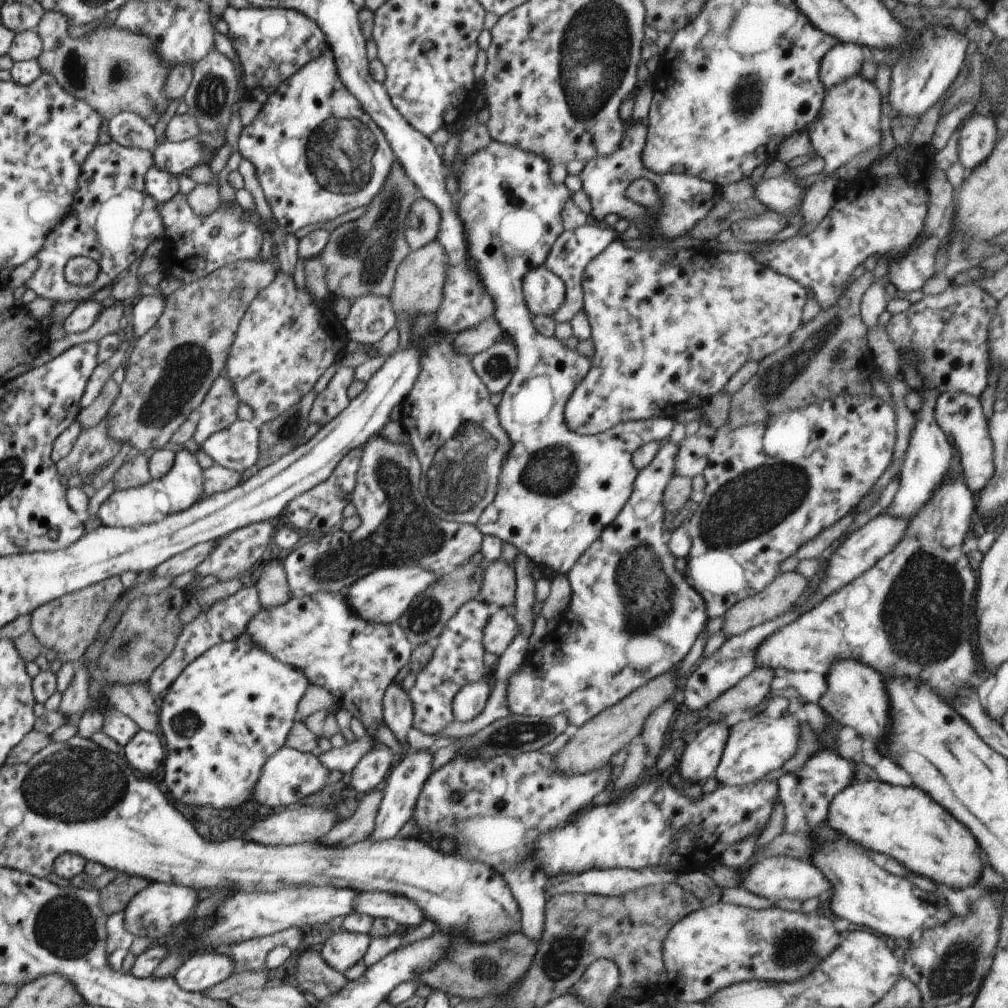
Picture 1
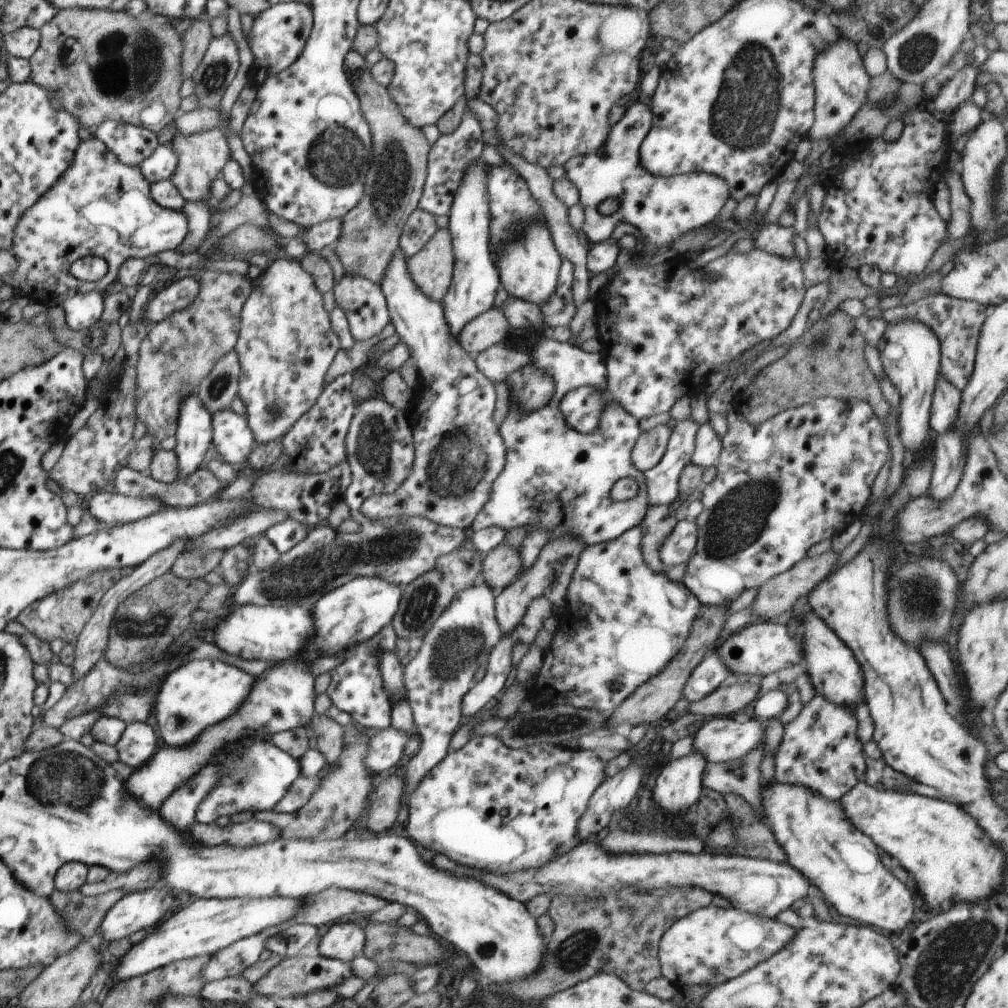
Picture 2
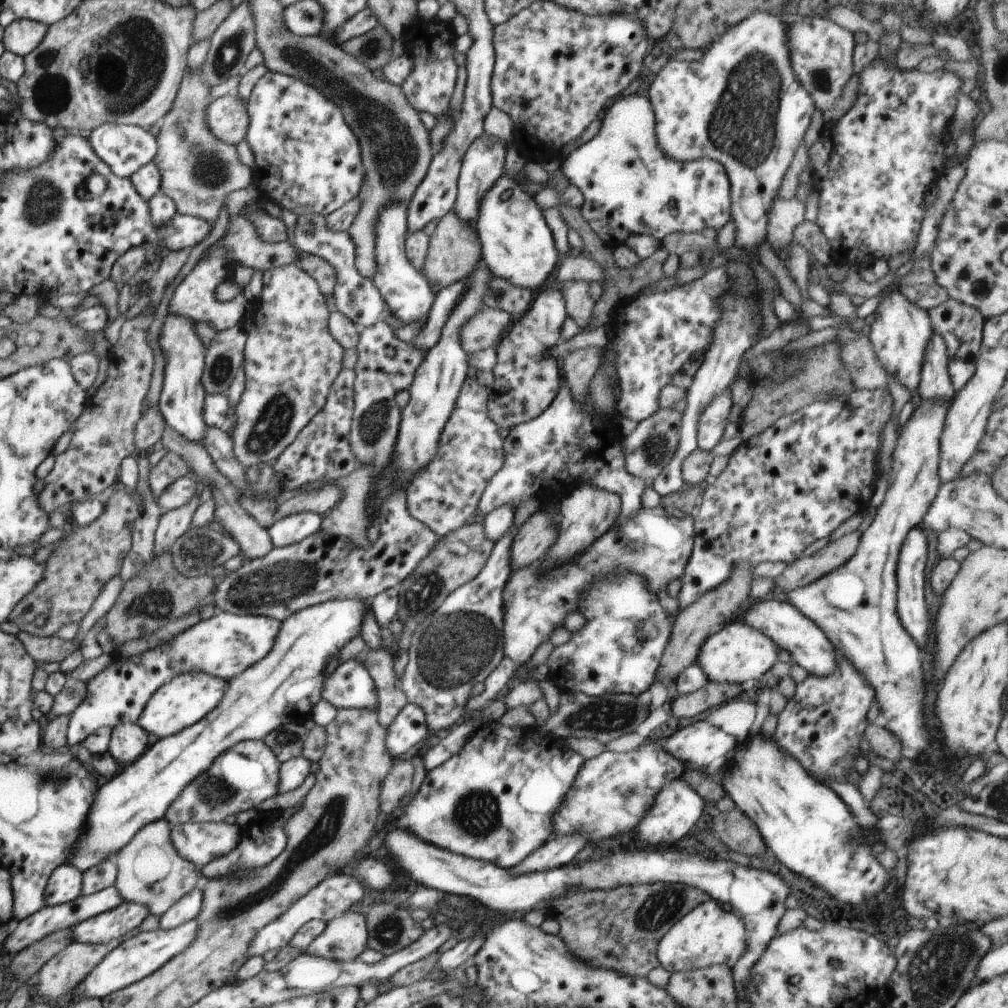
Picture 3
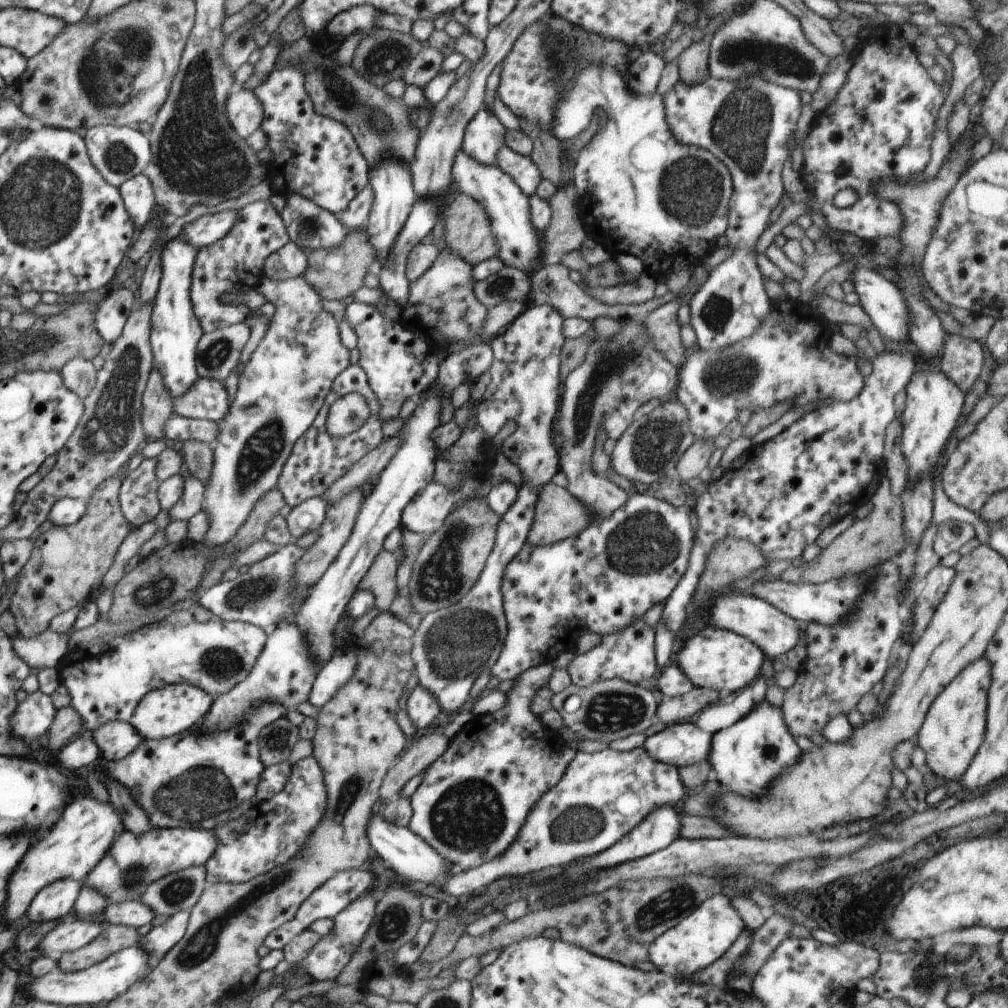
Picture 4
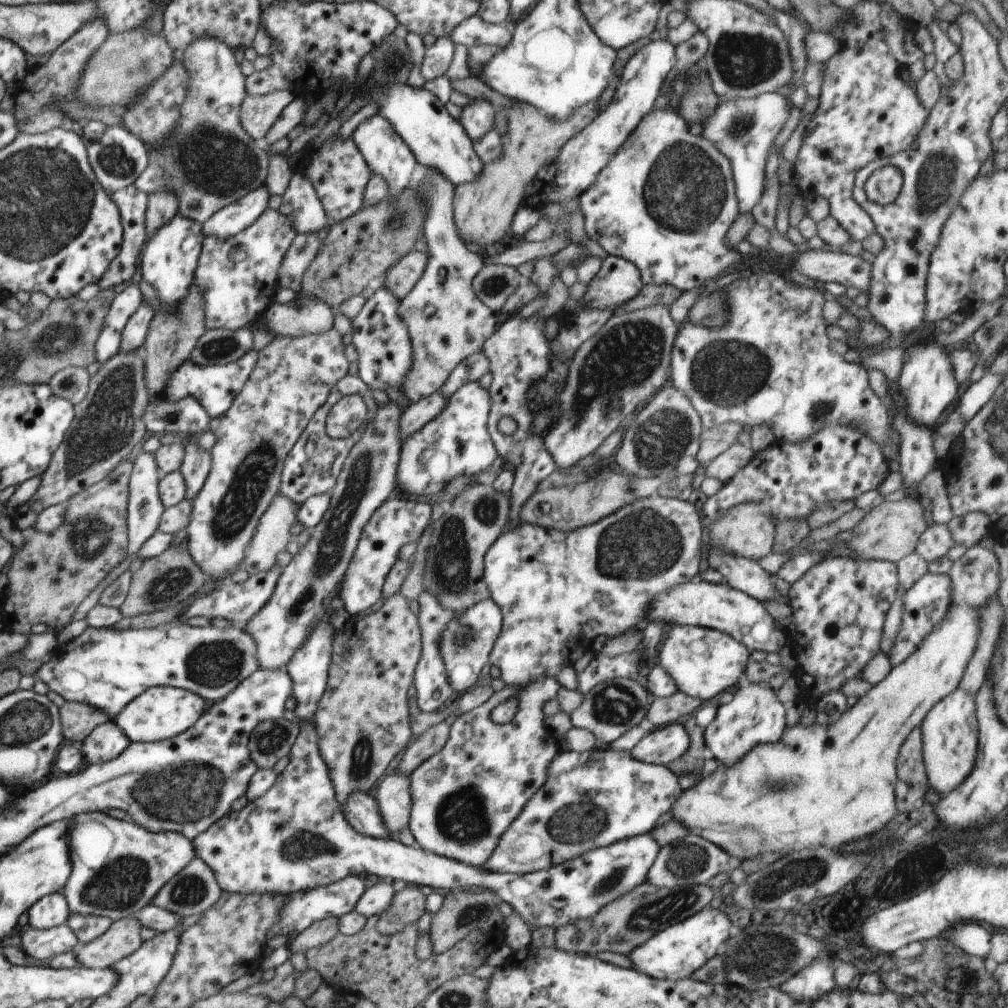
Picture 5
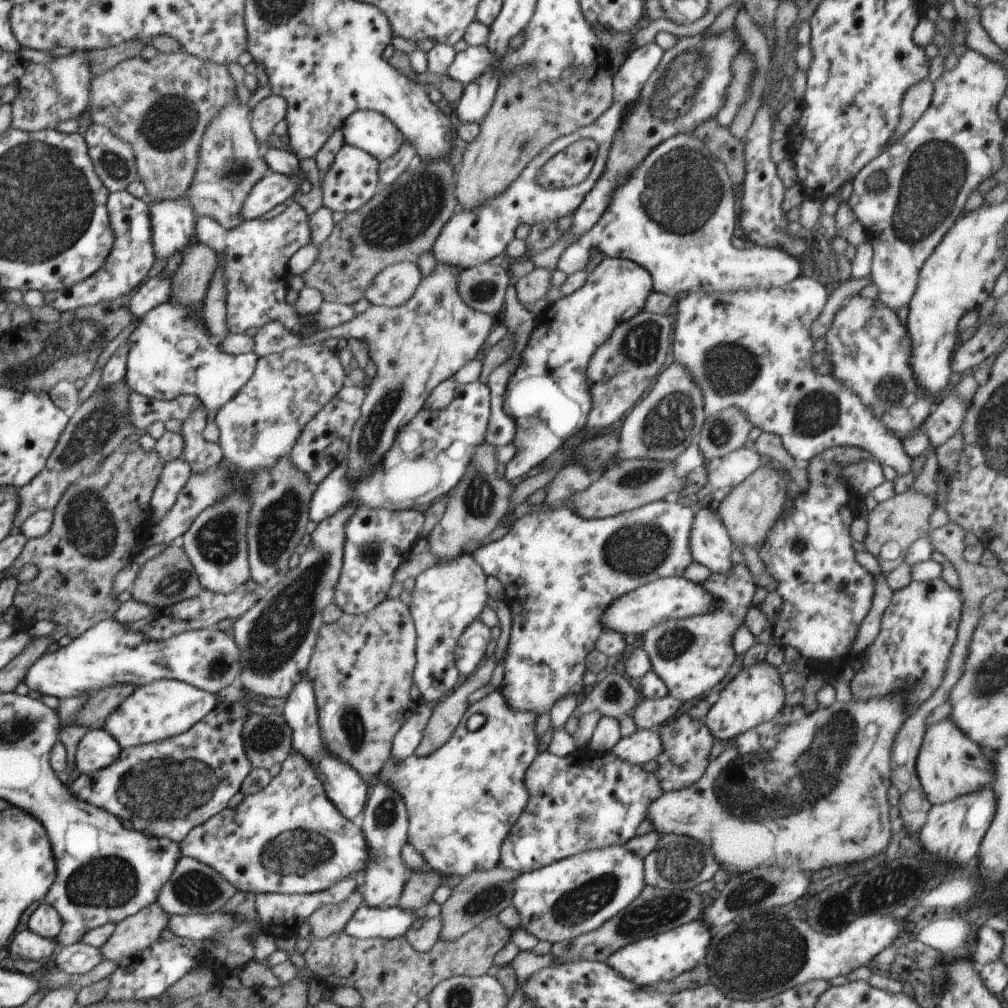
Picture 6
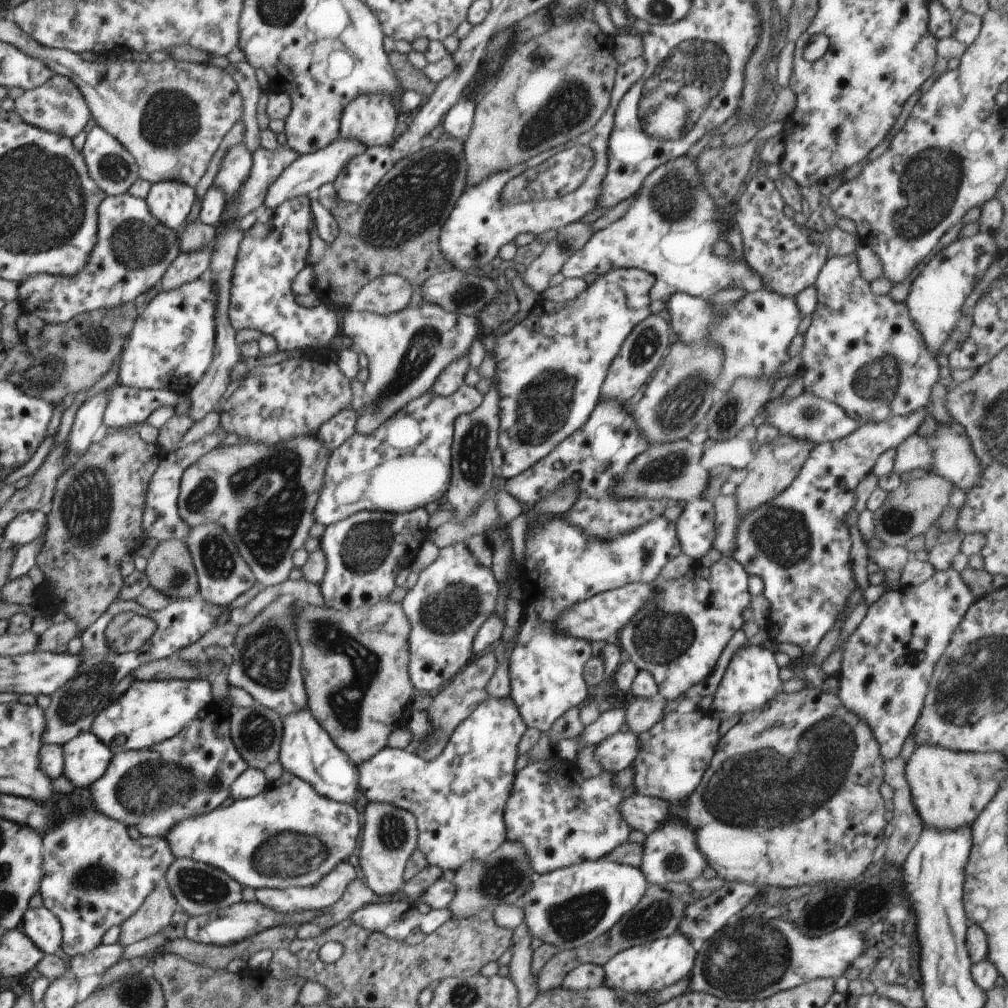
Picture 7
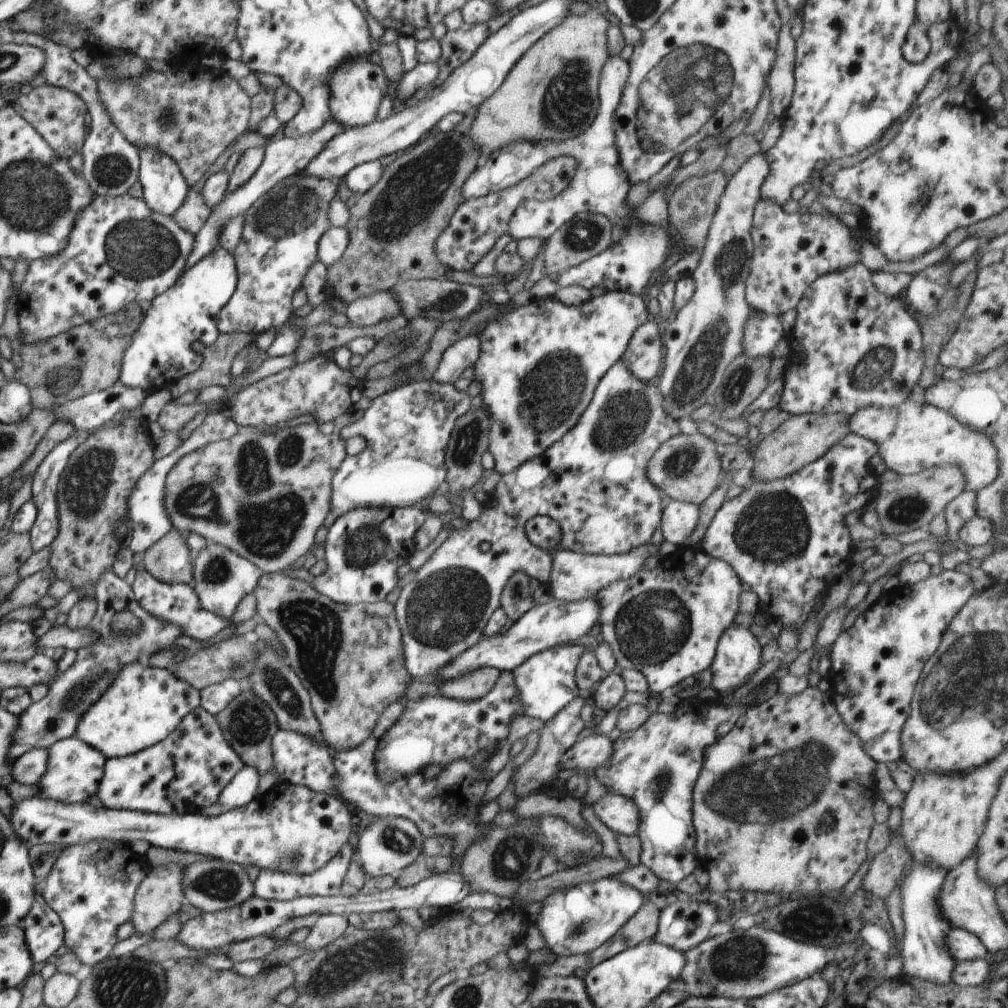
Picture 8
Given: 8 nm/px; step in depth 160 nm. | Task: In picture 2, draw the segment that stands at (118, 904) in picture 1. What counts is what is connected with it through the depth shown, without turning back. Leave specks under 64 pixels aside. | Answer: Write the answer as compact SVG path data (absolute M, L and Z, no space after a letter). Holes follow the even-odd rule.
M54 889L49 901L63 917L70 931L86 940L94 941L99 934L100 922L104 915L126 893L113 890L93 897L84 896L79 890L62 892Z

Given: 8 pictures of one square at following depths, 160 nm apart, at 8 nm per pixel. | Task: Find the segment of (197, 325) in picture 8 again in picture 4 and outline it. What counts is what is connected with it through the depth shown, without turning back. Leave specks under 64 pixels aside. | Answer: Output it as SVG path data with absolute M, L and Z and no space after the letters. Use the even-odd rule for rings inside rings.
M201 378L184 398L174 400L174 412L190 419L221 421L229 408L229 397L223 382L214 378Z

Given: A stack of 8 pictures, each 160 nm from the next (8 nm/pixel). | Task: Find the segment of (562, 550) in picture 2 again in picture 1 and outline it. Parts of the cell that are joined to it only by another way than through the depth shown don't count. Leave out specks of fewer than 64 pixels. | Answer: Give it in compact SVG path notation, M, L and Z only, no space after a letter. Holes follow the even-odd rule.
M500 608L486 622L484 638L482 638L486 652L498 657L502 656L506 652L506 648L510 646L510 642L518 634L518 626L516 626L514 616L510 616L511 611L512 609Z

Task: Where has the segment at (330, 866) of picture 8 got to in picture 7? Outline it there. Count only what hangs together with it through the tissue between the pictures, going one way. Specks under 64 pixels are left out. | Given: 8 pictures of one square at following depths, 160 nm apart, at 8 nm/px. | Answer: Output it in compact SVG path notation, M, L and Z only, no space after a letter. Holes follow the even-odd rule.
M344 860L322 877L318 884L285 889L258 889L255 895L262 905L272 907L279 913L332 908L355 877L354 866L350 861Z

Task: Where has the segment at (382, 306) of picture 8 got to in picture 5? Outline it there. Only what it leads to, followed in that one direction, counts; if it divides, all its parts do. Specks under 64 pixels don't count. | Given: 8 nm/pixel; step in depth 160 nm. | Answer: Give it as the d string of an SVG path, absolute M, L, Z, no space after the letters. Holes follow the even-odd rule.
M412 250L392 265L384 275L383 286L401 301L415 286L424 272L428 254Z

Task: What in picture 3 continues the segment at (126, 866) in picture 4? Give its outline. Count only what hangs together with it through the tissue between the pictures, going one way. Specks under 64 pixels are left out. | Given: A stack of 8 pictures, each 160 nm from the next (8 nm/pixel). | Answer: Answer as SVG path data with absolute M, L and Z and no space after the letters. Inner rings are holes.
M222 822L217 823L190 823L174 826L171 832L171 843L182 859L195 864L198 869L228 854L240 841L241 827L237 824L229 825Z

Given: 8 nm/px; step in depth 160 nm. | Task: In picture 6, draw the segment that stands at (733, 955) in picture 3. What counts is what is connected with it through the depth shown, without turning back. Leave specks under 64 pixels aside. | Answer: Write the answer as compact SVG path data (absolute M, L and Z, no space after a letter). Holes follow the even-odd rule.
M696 919L665 933L636 940L611 954L607 963L617 970L618 974L640 987L656 986L662 981L675 979L698 965L704 964L713 934L714 932L710 931L704 922Z

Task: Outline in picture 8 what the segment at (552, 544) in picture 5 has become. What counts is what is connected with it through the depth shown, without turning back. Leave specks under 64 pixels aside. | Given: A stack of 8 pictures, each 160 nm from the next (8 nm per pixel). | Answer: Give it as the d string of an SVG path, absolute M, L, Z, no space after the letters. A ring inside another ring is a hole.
M649 542L629 553L619 555L589 555L563 548L554 550L554 562L551 562L550 580L546 586L550 590L551 598L563 598L566 601L588 599L614 581L628 579L639 573L644 560L651 556L658 556L659 553L660 545L650 547L648 544ZM581 642L550 647L533 654L512 671L526 715L546 722L578 696L575 670L585 650L587 649Z

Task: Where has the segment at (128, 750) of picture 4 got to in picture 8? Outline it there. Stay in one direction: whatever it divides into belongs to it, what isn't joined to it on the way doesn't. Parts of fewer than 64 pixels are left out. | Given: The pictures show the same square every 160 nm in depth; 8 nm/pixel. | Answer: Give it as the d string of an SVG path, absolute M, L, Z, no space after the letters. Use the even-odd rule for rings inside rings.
M72 736L55 742L47 748L47 751L47 767L42 778L37 782L39 794L36 796L66 805L84 803L88 798L96 796L104 776L107 759L99 750Z

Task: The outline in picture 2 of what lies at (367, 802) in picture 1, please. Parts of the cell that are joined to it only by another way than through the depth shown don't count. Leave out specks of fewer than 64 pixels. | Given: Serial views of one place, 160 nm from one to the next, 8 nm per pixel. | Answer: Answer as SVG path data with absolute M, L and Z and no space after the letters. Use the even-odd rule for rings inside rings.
M389 775L376 787L368 804L368 828L376 834L388 830L395 820L401 819L405 782L397 775Z

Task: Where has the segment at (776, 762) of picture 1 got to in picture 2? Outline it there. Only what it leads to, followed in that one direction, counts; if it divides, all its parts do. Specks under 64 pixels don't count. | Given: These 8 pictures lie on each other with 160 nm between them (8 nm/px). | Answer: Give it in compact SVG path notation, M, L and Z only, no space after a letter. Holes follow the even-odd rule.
M715 718L706 722L693 736L693 750L700 753L708 763L725 763L745 757L752 753L758 745L764 741L766 725L762 725L756 719L750 718L745 723L736 722L730 718Z

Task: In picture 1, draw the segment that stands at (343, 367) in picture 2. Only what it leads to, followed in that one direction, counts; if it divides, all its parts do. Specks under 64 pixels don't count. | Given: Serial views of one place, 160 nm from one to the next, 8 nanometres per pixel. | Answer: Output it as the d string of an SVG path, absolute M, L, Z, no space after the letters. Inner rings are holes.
M313 389L298 404L294 404L294 406L282 412L276 418L268 419L267 422L258 424L260 459L276 461L299 446L298 442L304 438L304 432L306 432L310 424L310 412L317 396Z

